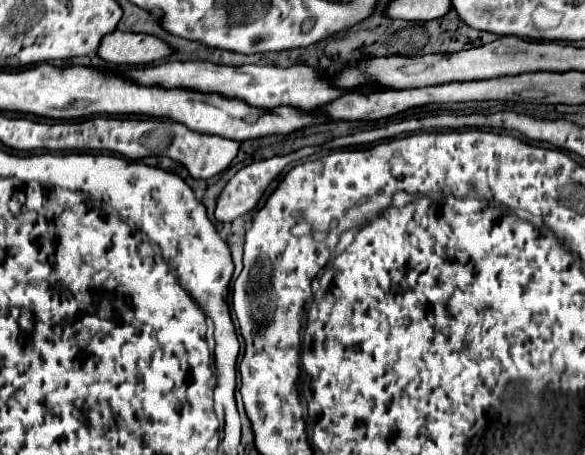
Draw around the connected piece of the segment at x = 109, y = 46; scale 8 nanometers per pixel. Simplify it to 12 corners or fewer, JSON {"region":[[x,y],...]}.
{"region":[[153,35],[103,37],[97,55],[115,65],[147,65],[171,55]]}

